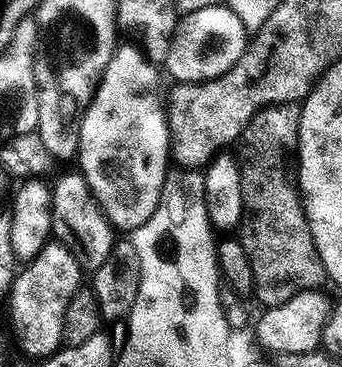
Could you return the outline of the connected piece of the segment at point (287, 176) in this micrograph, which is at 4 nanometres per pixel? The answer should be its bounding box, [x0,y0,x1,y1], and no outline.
[238,102,326,308]

